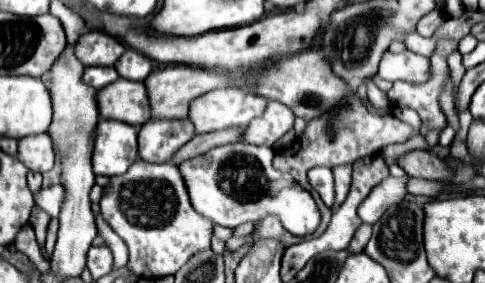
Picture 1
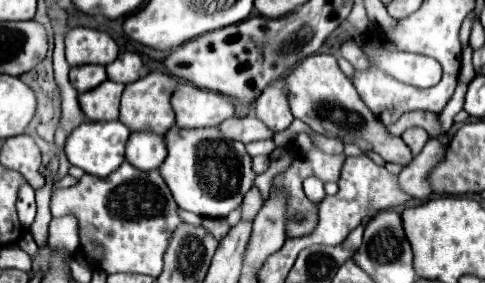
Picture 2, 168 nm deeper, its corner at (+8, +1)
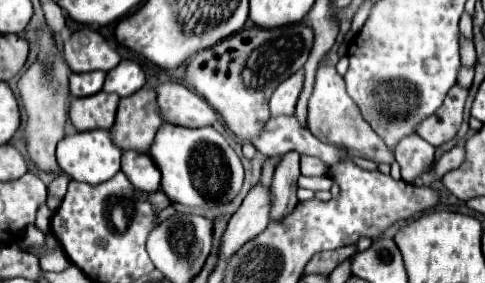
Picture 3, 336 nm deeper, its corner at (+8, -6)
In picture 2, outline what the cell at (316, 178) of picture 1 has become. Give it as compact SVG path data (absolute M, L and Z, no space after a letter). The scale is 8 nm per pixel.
M310 176L310 178L304 180L304 192L306 192L308 200L312 200L312 202L316 202L316 204L322 202L324 196L326 196L326 192L324 192L324 182L316 180L316 176Z

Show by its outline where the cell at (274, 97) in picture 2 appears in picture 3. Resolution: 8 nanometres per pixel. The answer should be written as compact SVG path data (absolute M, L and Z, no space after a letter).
M298 71L276 87L276 91L272 93L272 99L270 99L272 115L294 115L294 107L296 107L298 95L302 91L302 81L304 81L304 75L302 75L302 71Z

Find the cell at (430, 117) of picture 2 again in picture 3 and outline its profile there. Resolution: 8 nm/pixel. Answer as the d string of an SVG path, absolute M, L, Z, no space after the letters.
M456 83L456 87L452 87L452 91L448 93L448 99L440 107L440 111L436 111L432 117L424 119L424 123L418 125L416 133L434 147L454 139L462 125L462 111L464 111L466 97L468 97L468 89L464 89Z

